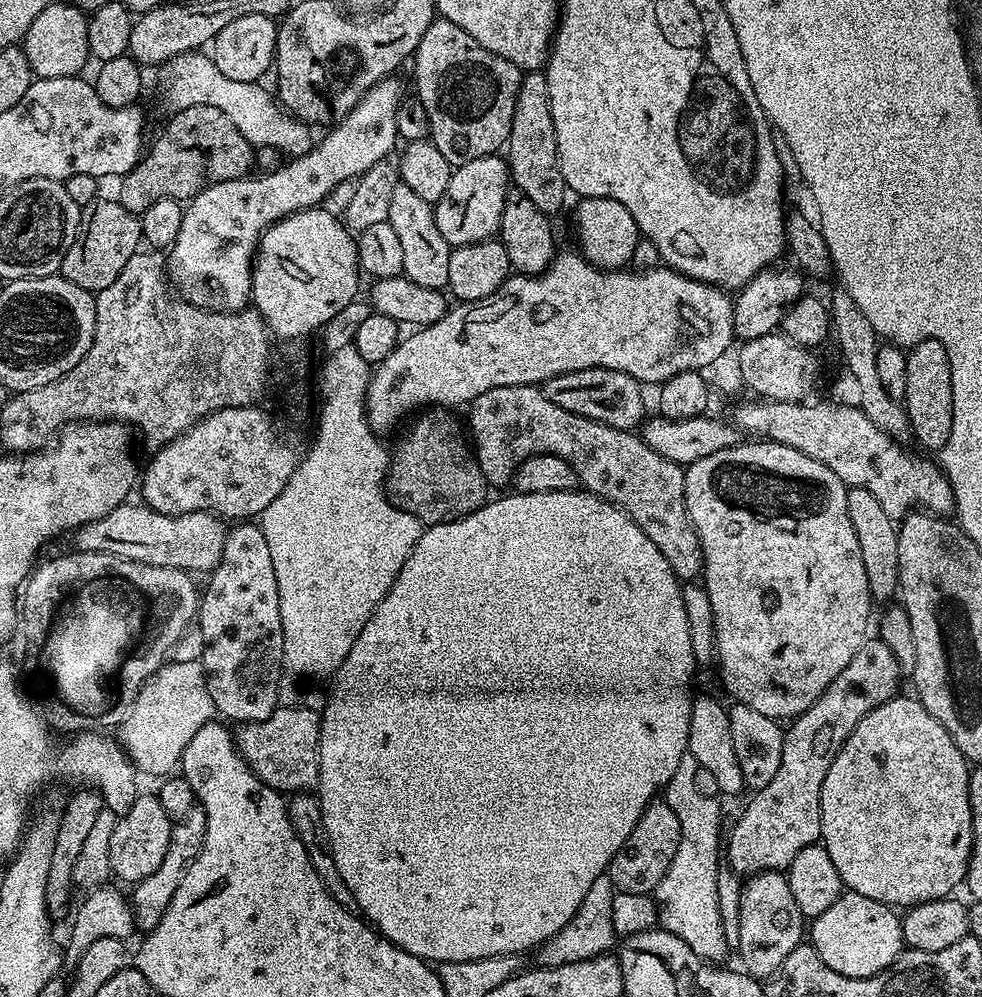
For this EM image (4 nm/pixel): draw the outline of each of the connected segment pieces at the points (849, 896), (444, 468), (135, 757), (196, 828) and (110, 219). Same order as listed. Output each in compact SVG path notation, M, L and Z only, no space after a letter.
M844 890L834 906L822 910L811 921L810 943L830 970L838 970L838 974L846 974L851 980L866 978L891 966L905 951L900 921L901 917L889 905Z
M429 406L423 409L399 433L401 434L400 441L397 442L396 449L393 447L390 452L390 475L386 480L386 495L393 504L414 514L414 518L418 518L425 526L445 524L466 518L474 514L474 510L487 504L490 499L489 482L478 466L474 449L462 427L461 417L459 420L452 412L455 411L448 406Z
M173 659L142 686L127 718L118 725L118 739L137 773L164 778L179 765L186 746L190 746L190 738L202 726L213 723L216 715L203 663Z
M197 806L174 821L170 834L170 847L162 857L162 866L158 866L158 870L150 874L150 878L142 878L131 889L132 919L139 931L141 928L141 933L146 934L151 928L158 926L162 914L166 914L166 906L170 906L170 898L174 898L174 890L178 890L180 880L202 850L202 842L206 838L207 817L203 808Z
M97 198L81 207L80 225L74 242L70 242L70 250L66 250L66 258L62 258L59 275L74 282L74 286L82 286L82 290L93 294L101 292L122 274L126 262L130 262L141 244L139 215L123 208L119 199Z

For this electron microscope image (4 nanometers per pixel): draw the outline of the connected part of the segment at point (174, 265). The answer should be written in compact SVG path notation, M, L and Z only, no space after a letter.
M390 75L385 80L379 80L361 98L358 106L354 106L354 110L350 110L350 114L346 114L346 118L342 118L339 124L329 127L325 131L328 133L321 140L319 137L304 156L289 159L284 162L288 164L281 163L265 171L262 174L265 176L252 174L247 178L211 184L187 201L182 230L178 230L178 238L170 249L171 279L181 280L184 284L200 284L203 280L209 280L220 291L225 309L239 310L245 307L252 299L252 266L256 258L256 248L260 245L260 235L270 225L278 223L283 216L292 216L307 208L323 205L324 199L327 201L339 184L359 178L375 163L387 161L392 156L391 152L397 151L396 115L398 106L404 101L406 89L403 82L396 79L395 75Z

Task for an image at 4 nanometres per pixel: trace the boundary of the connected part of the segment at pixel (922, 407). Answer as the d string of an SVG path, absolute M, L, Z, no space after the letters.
M923 340L907 349L906 352L906 390L902 401L908 422L912 425L915 443L929 448L932 454L939 453L950 438L954 426L954 386L950 374L950 358L946 346L937 340Z

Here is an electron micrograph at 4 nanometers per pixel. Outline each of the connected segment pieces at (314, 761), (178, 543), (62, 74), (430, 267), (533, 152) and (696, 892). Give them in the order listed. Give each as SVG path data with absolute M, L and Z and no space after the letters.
M277 706L270 718L235 729L236 751L258 779L281 794L315 789L320 782L320 718L312 706Z
M125 502L117 505L102 518L75 529L75 547L82 552L101 552L121 556L150 566L181 568L189 574L211 573L222 558L228 537L225 521L213 512L191 512L181 516L167 516L156 512L143 502Z
M50 2L34 22L30 22L30 30L26 30L22 47L26 54L26 62L30 62L33 77L66 78L80 76L84 63L89 63L88 54L88 16L81 10L70 6L67 2Z
M400 182L393 191L390 199L389 216L390 226L395 232L402 246L402 266L404 275L408 279L418 282L418 286L430 286L441 290L447 289L450 278L450 254L452 248L442 238L442 230L438 230L436 210L433 205L427 204L410 186Z
M543 71L521 75L518 98L514 102L514 122L510 122L506 159L511 183L517 191L524 192L538 210L555 214L563 206L564 199L570 196L558 162L558 138L554 130L554 114L550 114L550 86Z
M669 786L663 789L662 798L679 820L679 842L675 856L662 881L656 887L654 899L658 911L657 923L668 932L680 937L693 950L694 954L706 961L712 962L715 956L724 956L730 948L730 938L726 936L722 912L720 910L720 890L718 888L718 852L722 850L722 832L720 836L719 801L713 797L699 793L691 786L676 788Z

